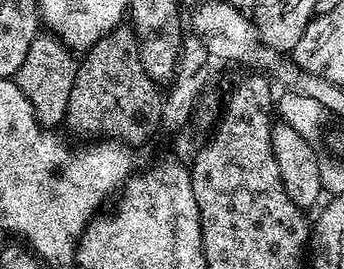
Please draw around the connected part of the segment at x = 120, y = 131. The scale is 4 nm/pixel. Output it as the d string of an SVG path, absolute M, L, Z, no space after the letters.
M118 26L84 49L63 124L77 136L104 138L134 146L151 139L153 131L162 127L162 103L162 89L148 76L140 62L140 42L136 32L129 26Z

